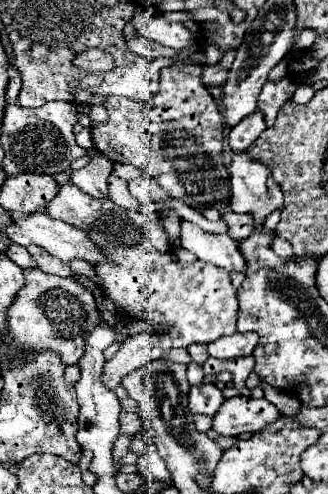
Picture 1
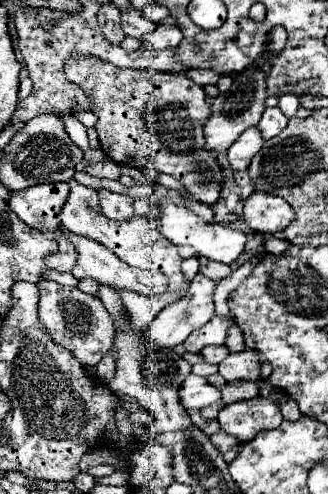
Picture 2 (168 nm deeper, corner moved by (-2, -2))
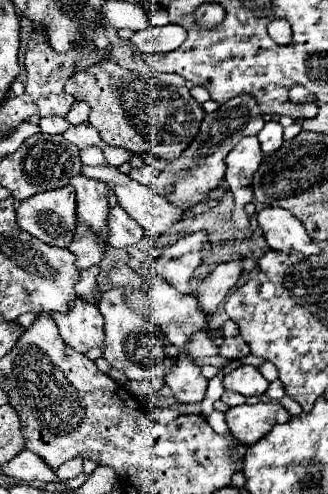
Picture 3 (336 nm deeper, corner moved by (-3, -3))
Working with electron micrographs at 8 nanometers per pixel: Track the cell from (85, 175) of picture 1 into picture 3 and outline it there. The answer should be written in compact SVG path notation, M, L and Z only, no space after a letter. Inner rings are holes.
M117 205L111 207L107 223L109 223L109 241L111 247L115 249L139 243L139 239L143 237L143 227L139 227L139 223L135 223L135 219L131 219L131 215L123 211L123 207Z

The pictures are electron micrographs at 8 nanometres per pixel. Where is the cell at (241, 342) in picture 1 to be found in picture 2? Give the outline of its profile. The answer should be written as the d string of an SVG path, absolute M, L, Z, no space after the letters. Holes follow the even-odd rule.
M246 350L240 354L230 354L226 358L226 362L220 364L220 376L230 384L238 382L238 380L246 380L246 382L260 380L258 352Z

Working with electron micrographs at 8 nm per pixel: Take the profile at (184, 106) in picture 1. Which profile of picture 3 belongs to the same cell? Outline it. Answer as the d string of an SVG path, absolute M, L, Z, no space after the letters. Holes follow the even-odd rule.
M103 61L75 73L67 79L65 93L73 95L77 101L85 101L91 107L89 123L99 131L107 145L123 147L137 155L151 153L151 147L159 145L159 139L167 135L185 135L193 139L205 117L205 111L191 97L187 87L167 87L159 79L129 71L115 61ZM129 91L131 97L125 97Z

